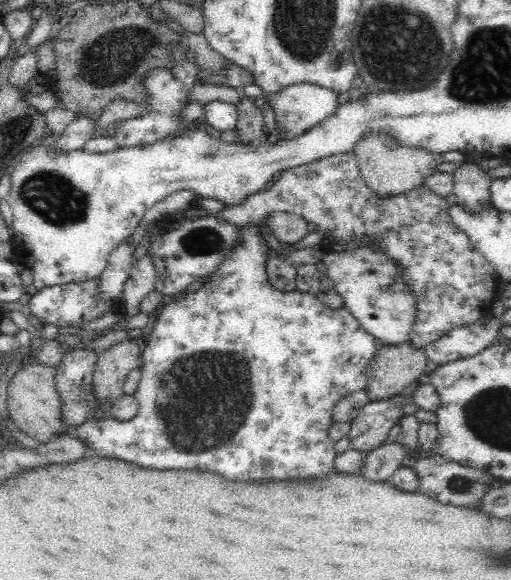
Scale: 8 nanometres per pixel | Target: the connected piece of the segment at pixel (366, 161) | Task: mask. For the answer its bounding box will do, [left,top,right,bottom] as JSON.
[353,132,443,200]

